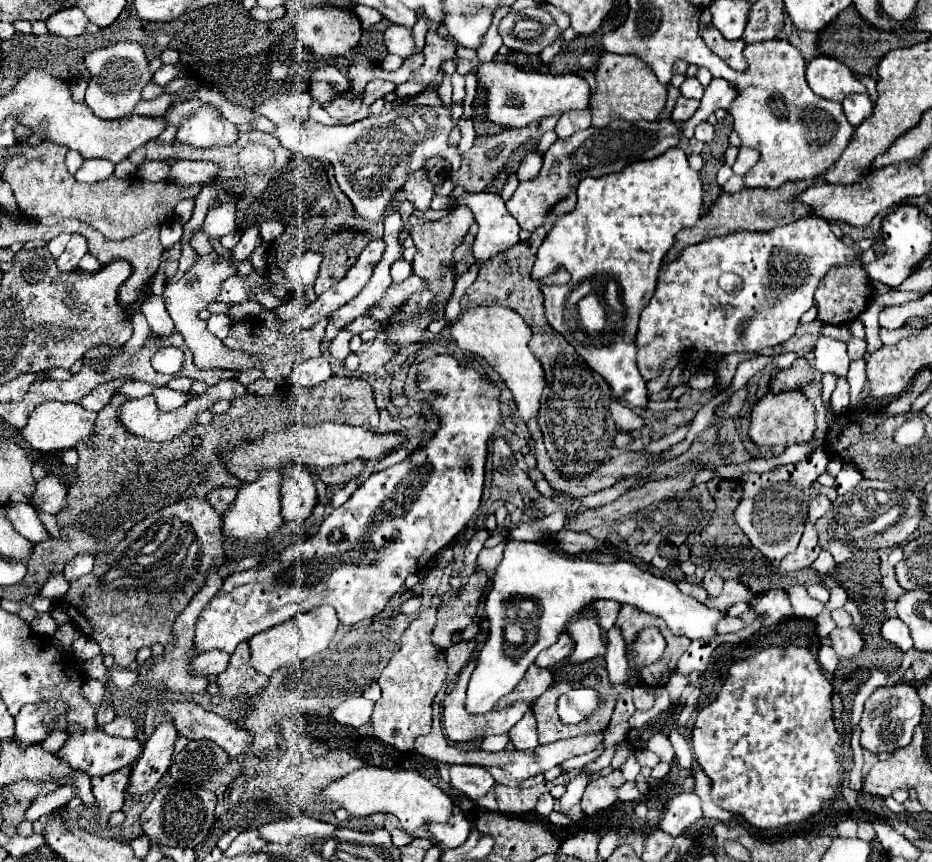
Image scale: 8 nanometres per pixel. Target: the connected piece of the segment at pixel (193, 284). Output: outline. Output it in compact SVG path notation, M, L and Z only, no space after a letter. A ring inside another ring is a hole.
M210 252L206 256L200 256L194 262L194 266L178 282L170 282L164 288L166 310L174 320L176 332L182 334L188 350L194 354L195 364L200 369L234 368L234 370L244 370L244 368L254 366L254 360L248 358L246 354L234 352L234 350L228 350L226 346L222 346L222 340L218 340L214 334L210 334L206 328L206 322L198 318L200 310L206 310L212 302L216 302L222 282L234 274L236 274L236 268L228 260L224 260L218 252Z

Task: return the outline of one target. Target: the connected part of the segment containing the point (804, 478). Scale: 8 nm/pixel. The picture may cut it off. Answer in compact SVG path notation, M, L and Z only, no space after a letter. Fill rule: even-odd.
M824 448L812 452L806 460L796 464L776 466L764 474L744 474L742 480L742 500L736 508L736 524L744 530L754 548L758 548L776 568L780 560L794 552L800 536L804 532L804 524L808 518L808 496L812 482L824 474L830 458ZM768 546L774 546L768 550Z

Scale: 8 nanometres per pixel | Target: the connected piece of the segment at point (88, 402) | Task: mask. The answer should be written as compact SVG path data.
M116 380L116 382L106 382L104 386L100 386L100 388L96 388L96 390L92 390L88 396L84 396L84 398L80 398L80 406L82 408L86 408L86 410L92 410L92 412L98 412L98 410L102 410L104 406L106 406L106 402L116 394L116 388L120 386L120 384L124 384L126 380Z

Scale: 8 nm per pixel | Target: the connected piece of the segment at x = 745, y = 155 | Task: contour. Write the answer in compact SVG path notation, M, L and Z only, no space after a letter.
M741 146L732 170L735 174L744 176L758 160L759 153L757 150Z

